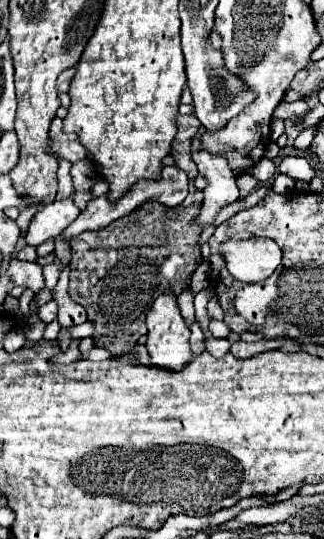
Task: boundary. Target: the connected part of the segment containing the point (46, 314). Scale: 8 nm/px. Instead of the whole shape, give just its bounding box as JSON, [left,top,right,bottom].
[38,299,58,323]

